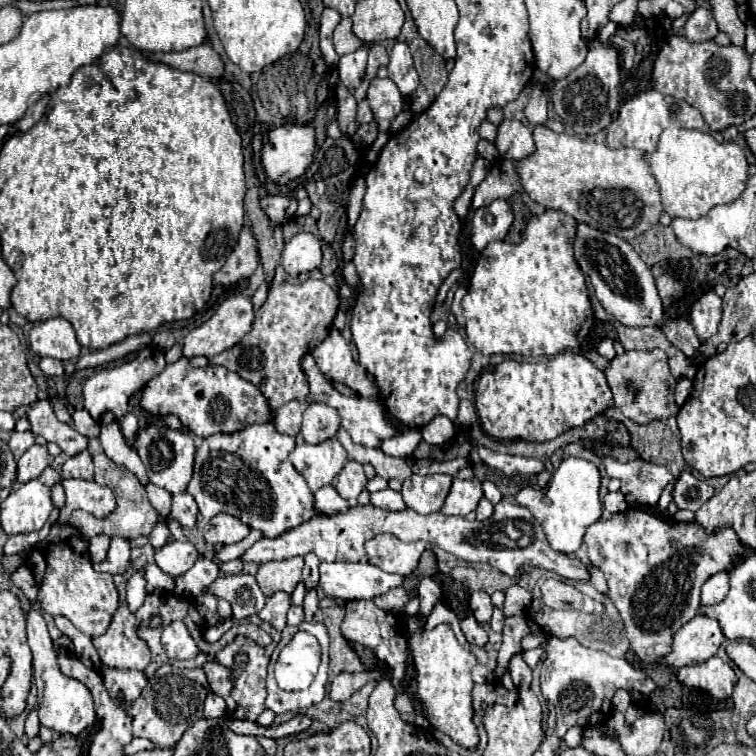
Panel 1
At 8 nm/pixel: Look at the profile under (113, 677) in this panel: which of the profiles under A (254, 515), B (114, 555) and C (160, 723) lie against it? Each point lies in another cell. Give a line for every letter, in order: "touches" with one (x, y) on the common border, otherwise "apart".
A: apart
B: apart
C: touches (138, 696)

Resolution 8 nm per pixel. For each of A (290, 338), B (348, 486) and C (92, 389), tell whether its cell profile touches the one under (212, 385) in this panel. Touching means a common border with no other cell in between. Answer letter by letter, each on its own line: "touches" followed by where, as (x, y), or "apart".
A: touches (247, 381)
B: apart
C: touches (152, 377)

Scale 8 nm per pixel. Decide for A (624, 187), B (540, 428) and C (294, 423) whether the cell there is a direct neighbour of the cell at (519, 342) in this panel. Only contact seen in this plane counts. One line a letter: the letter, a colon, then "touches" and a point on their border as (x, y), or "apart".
A: touches (563, 212)
B: touches (541, 355)
C: apart

